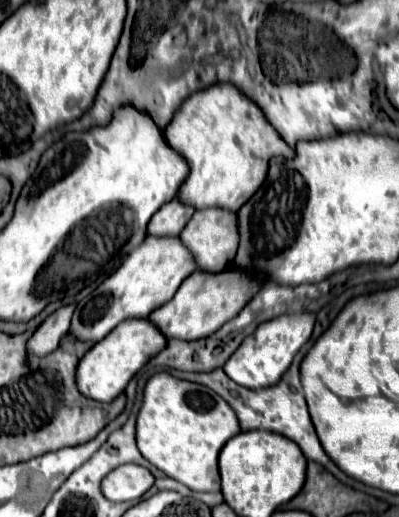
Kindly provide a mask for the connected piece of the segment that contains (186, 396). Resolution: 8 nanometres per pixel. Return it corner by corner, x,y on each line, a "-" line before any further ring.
159,372
147,382
145,398
137,416
137,446
151,464
191,490
221,490
217,458
225,442
239,432
237,414
229,408
229,402
221,400
221,396
207,386
179,380
169,372

